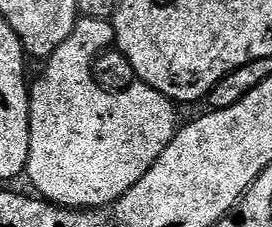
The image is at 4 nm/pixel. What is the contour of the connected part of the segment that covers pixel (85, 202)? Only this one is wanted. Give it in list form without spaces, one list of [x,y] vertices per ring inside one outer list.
[[[81,17],[73,33],[45,60],[47,68],[39,80],[30,84],[31,132],[25,179],[35,186],[36,196],[57,207],[110,208],[145,177],[181,126],[180,108],[148,83],[136,81],[124,91],[99,88],[91,66],[114,42],[112,22]]]

